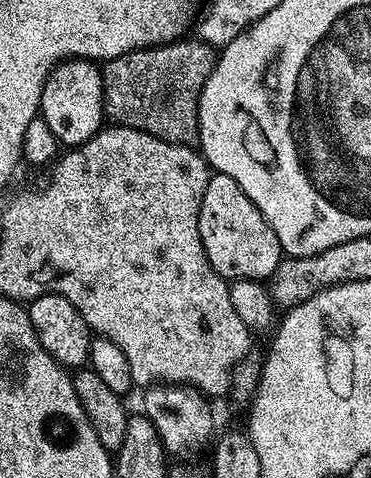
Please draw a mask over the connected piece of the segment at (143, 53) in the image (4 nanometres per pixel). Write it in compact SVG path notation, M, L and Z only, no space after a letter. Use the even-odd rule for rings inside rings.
M181 38L155 48L139 48L103 61L104 114L113 125L137 128L171 144L187 148L200 143L200 95L216 65L217 49L199 38Z

